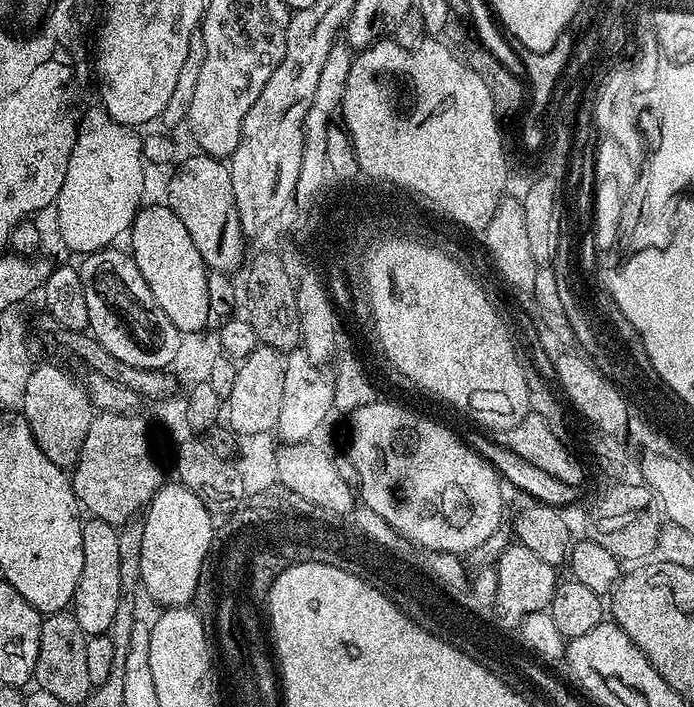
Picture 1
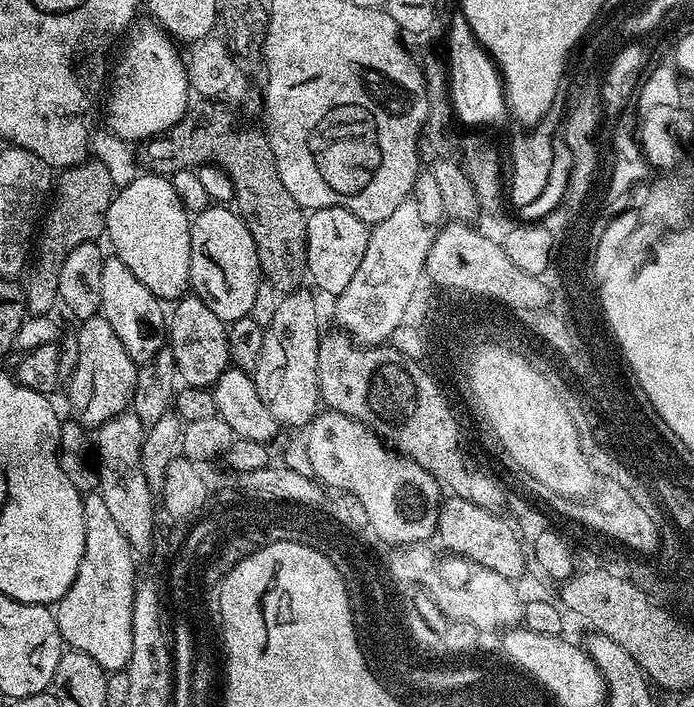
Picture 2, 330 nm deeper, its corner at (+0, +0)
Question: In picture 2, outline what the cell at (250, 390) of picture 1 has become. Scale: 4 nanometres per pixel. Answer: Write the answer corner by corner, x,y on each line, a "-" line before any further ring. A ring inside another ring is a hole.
293,290
281,295
278,311
264,330
258,366
250,374
258,390
258,398
262,398
266,410
274,414
277,424
289,424
294,428
292,430
300,430
311,424
322,408
318,382
318,350
322,329
320,316
316,313
316,300
304,291

